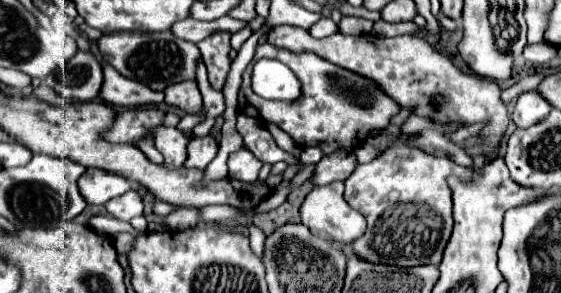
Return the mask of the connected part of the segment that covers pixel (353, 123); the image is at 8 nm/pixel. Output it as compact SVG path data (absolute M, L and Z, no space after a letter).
M260 43L256 47L254 57L274 57L284 61L294 75L302 83L302 97L294 103L286 101L268 101L258 97L250 89L250 65L242 75L242 85L238 93L238 109L248 113L250 117L260 117L262 121L276 123L282 131L286 131L296 145L304 147L318 147L322 149L324 157L342 151L354 149L366 141L366 131L384 131L390 125L390 119L400 113L400 105L388 97L372 79L342 69L316 57L314 53L290 53L286 49L276 49L268 43Z

